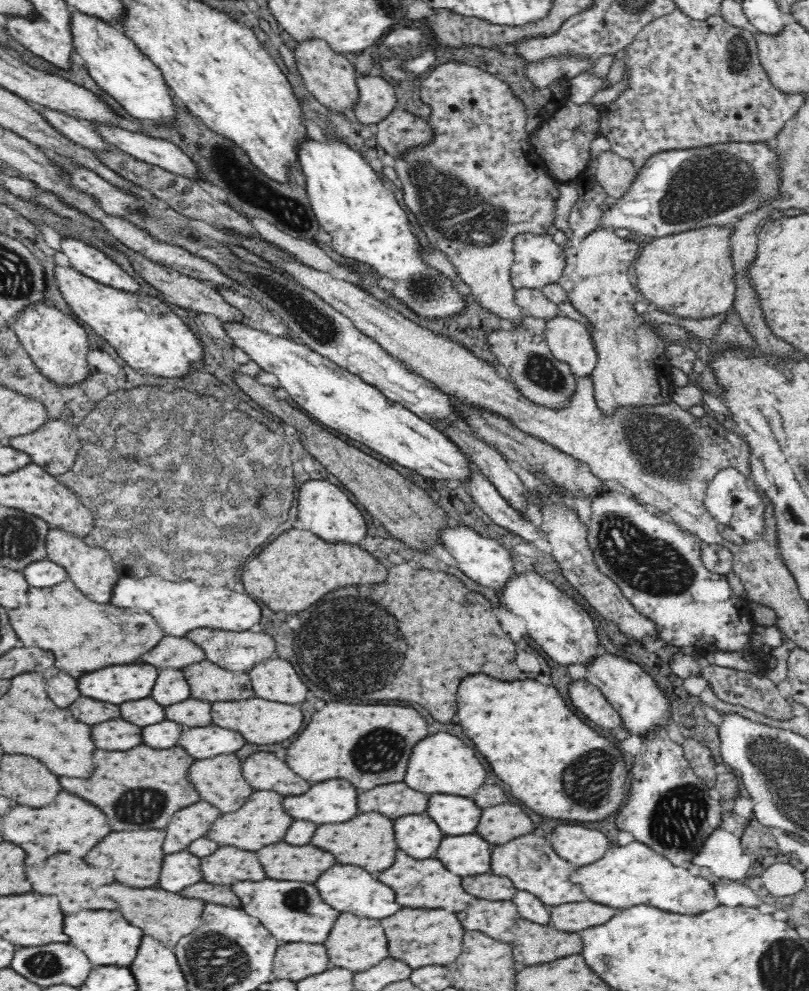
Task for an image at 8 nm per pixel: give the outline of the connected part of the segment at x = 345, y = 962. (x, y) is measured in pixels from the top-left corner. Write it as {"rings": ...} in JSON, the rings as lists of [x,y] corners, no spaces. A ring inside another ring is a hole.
{"rings":[[[340,914],[324,944],[328,948],[332,964],[352,970],[352,972],[364,972],[376,966],[380,960],[388,958],[388,940],[386,940],[380,920],[364,920],[352,914]]]}

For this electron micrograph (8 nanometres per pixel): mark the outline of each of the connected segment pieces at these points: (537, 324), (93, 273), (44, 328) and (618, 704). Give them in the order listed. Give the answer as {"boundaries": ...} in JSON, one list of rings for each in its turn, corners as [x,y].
{"boundaries":[[[[524,314],[514,330],[492,329],[485,334],[491,353],[508,370],[522,395],[536,404],[552,409],[565,407],[576,388],[576,376],[569,364],[556,360],[545,339],[546,319]]],[[[61,237],[60,246],[61,252],[78,272],[109,287],[132,293],[141,292],[136,280],[100,249],[72,237]]],[[[46,301],[29,304],[15,316],[12,327],[38,371],[54,383],[80,386],[91,375],[86,361],[89,345],[84,327],[54,305]]],[[[603,650],[602,654],[596,655],[591,663],[586,666],[585,679],[595,684],[608,699],[608,702],[616,709],[622,719],[623,728],[631,735],[642,738],[652,729],[661,729],[668,724],[666,714],[668,714],[669,700],[666,695],[658,690],[656,683],[639,664],[634,664],[625,658],[610,655]]]]}

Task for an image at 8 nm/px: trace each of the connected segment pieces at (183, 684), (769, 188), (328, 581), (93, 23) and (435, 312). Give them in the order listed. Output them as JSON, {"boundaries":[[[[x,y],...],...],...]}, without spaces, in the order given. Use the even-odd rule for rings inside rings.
{"boundaries":[[[[174,668],[162,670],[152,690],[152,698],[162,706],[170,706],[190,698],[190,688],[182,670],[174,670]]],[[[730,141],[727,143],[711,144],[700,148],[691,148],[686,150],[669,150],[666,152],[659,152],[652,155],[650,159],[641,166],[636,173],[634,182],[628,187],[628,190],[617,200],[616,204],[609,206],[606,210],[603,210],[601,214],[601,224],[608,230],[625,228],[626,230],[632,230],[637,235],[644,234],[644,236],[652,236],[654,238],[660,238],[679,232],[686,232],[689,230],[696,230],[702,227],[716,225],[717,227],[732,226],[737,223],[742,216],[768,204],[772,198],[780,198],[780,175],[778,175],[778,155],[776,155],[776,149],[772,147],[772,142],[763,143],[745,143]]],[[[295,525],[268,544],[258,558],[244,563],[242,583],[252,598],[262,600],[272,610],[300,612],[336,588],[386,580],[386,568],[378,558],[357,544],[329,543]]],[[[72,10],[71,14],[73,46],[102,92],[113,96],[121,105],[120,111],[132,120],[152,120],[164,127],[173,125],[176,105],[172,102],[160,69],[125,36],[121,28],[78,10]]],[[[308,137],[299,144],[297,150],[299,170],[306,178],[306,192],[311,208],[315,212],[318,222],[321,224],[323,235],[327,238],[330,246],[341,255],[354,258],[358,262],[364,262],[371,266],[374,271],[384,278],[397,280],[398,288],[390,290],[389,294],[394,295],[414,313],[426,319],[446,319],[459,315],[466,307],[467,302],[463,300],[464,294],[458,292],[443,274],[437,270],[430,269],[421,257],[424,249],[418,242],[418,237],[410,230],[411,225],[406,217],[406,212],[389,190],[387,183],[374,173],[367,160],[364,160],[360,153],[354,151],[346,143],[329,139],[314,140]]]]}

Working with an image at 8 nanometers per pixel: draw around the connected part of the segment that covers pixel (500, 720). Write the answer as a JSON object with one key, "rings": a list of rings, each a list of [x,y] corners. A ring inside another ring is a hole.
{"rings":[[[484,674],[466,676],[458,688],[458,724],[464,728],[468,738],[476,744],[482,756],[488,760],[496,776],[508,784],[512,796],[522,800],[534,812],[544,812],[554,818],[576,818],[576,820],[604,820],[616,810],[616,796],[622,798],[628,771],[620,750],[586,726],[568,706],[566,700],[554,686],[540,684],[536,680],[504,682]]]}

